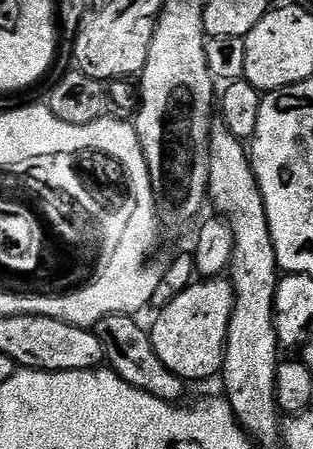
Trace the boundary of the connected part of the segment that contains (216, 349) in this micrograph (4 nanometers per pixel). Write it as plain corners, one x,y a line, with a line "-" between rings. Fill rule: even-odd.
224,276
194,280
156,314
151,336
155,355
186,383
216,378
225,361
227,331
233,314
233,282

